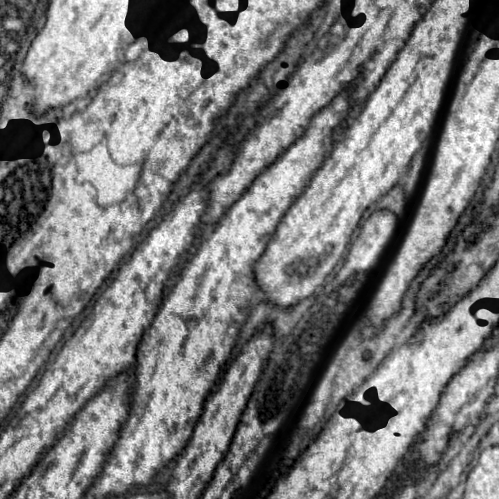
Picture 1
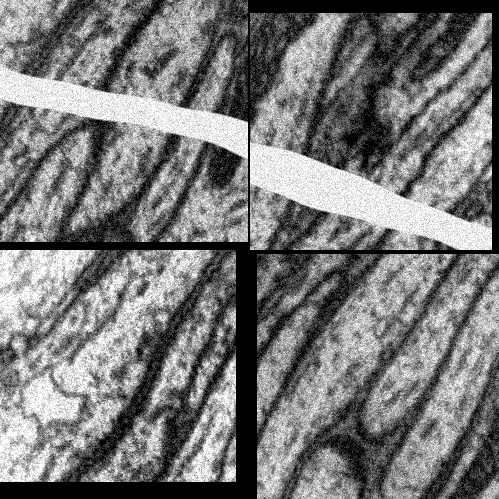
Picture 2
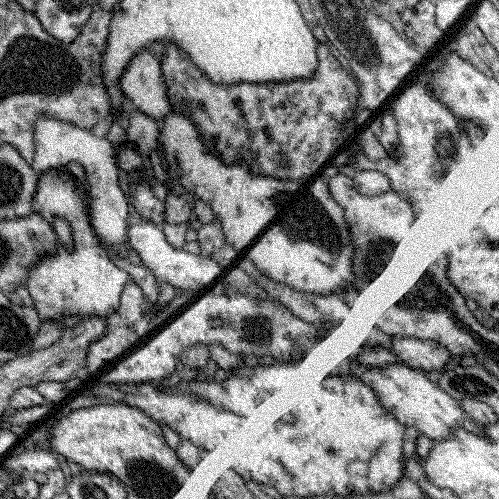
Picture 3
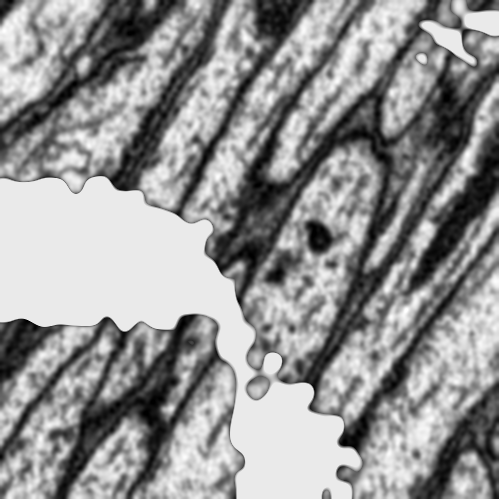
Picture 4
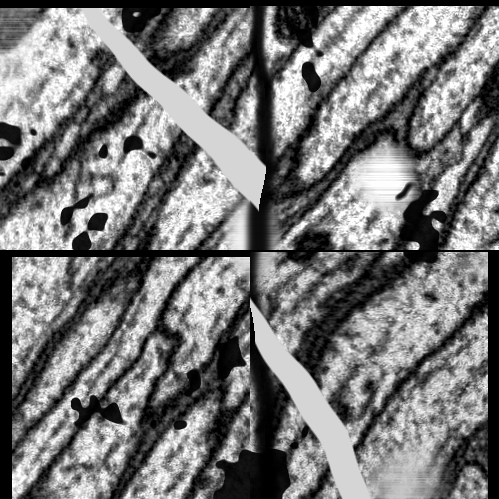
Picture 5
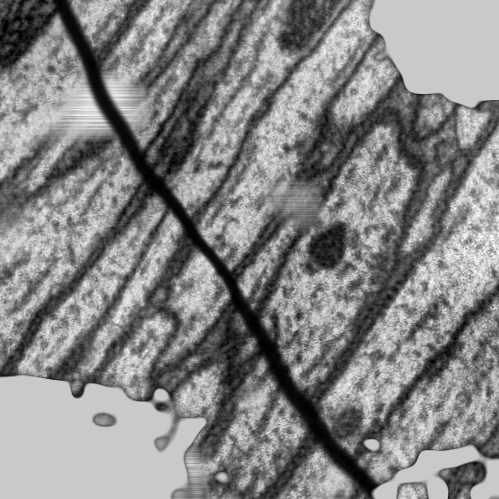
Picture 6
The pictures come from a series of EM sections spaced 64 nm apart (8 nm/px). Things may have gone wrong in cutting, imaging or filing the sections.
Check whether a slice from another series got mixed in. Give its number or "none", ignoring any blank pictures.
3

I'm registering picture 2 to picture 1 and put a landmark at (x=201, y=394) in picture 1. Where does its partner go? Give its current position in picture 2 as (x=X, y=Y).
(x=153, y=159)

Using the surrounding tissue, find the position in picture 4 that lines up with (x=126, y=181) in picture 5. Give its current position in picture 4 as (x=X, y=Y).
(x=94, y=155)

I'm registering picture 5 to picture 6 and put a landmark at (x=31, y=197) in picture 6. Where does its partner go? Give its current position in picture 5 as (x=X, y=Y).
(x=26, y=221)

